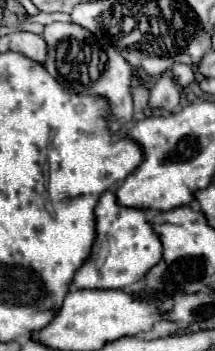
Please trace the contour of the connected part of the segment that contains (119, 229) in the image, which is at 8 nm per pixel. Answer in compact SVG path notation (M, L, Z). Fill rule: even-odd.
M112 190L104 192L98 200L96 230L98 236L92 246L92 254L74 276L76 288L128 288L140 282L150 268L162 260L162 242L146 220L146 210L120 206Z

